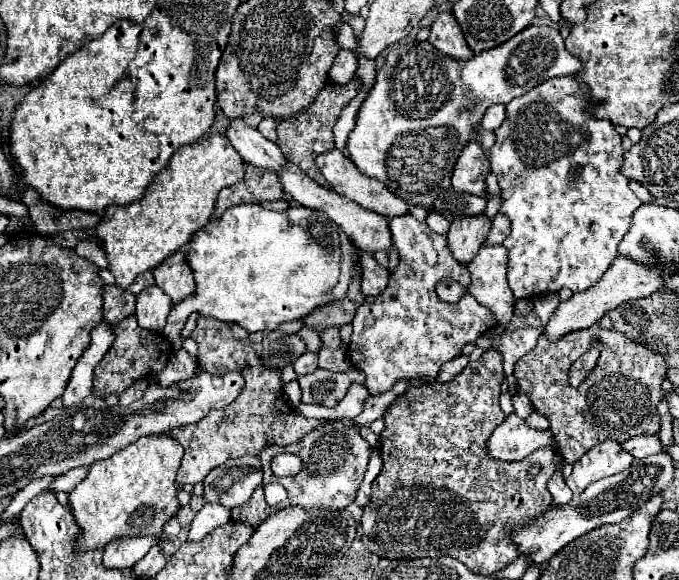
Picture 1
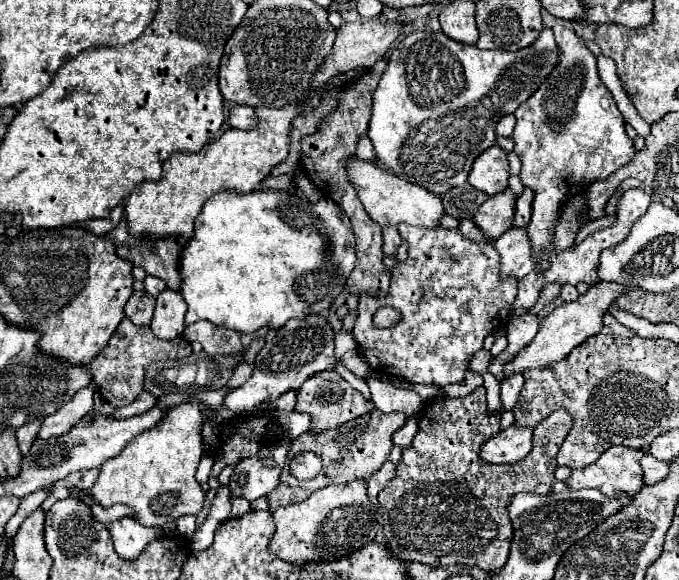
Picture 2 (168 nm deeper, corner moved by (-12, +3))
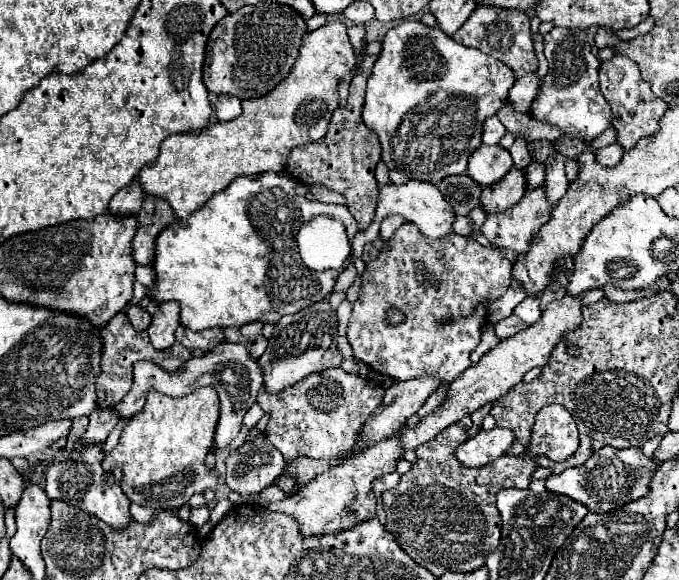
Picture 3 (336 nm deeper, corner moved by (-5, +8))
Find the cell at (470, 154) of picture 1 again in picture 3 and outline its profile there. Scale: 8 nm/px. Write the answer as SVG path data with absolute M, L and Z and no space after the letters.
M481 144L481 148L477 148L477 152L473 152L473 156L469 158L467 174L485 188L491 186L493 182L499 182L511 168L513 162L505 148L501 148L499 144L497 146Z

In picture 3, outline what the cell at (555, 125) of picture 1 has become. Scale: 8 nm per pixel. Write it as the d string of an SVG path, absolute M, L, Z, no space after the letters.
M553 28L543 36L543 40L543 52L549 62L549 70L539 84L529 114L539 122L557 126L563 138L581 138L585 142L591 142L611 126L609 104L601 96L597 78L601 62L591 52L587 36L579 28Z

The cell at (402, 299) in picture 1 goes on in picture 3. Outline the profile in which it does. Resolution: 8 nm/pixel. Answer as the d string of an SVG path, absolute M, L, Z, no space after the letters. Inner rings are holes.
M411 222L401 224L387 244L389 248L381 252L375 262L369 262L361 276L359 300L353 304L353 314L347 328L347 338L353 352L371 370L395 380L437 376L441 382L449 384L471 366L469 354L479 344L483 324L487 322L487 308L507 292L513 264L499 248L475 244L473 240L453 232L441 240L433 240L421 234L421 230ZM391 306L405 312L403 324L389 326L385 322L385 310Z

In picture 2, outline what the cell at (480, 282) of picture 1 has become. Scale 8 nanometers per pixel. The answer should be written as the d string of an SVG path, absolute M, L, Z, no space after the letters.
M510 227L494 241L496 251L502 257L502 277L524 277L534 269L532 245L526 227Z

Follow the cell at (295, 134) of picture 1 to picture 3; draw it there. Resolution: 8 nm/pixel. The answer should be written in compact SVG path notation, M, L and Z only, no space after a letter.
M369 42L367 44L367 58L361 64L359 72L353 76L351 86L349 86L349 100L343 108L337 108L331 116L329 130L327 134L313 142L313 144L303 144L291 150L289 160L285 170L299 182L305 184L323 184L331 192L343 194L347 200L347 208L357 220L359 232L369 228L375 216L375 204L377 204L377 180L375 180L375 164L381 158L381 148L377 136L363 124L361 118L361 108L363 108L363 96L367 88L367 78L371 74L371 68L375 60L379 58L381 44L379 42Z

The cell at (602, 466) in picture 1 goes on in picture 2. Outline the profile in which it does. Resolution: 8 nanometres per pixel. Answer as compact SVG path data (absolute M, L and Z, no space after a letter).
M610 447L590 467L574 469L566 479L566 485L572 491L594 487L608 497L616 495L618 491L636 495L642 487L642 457L644 451Z

